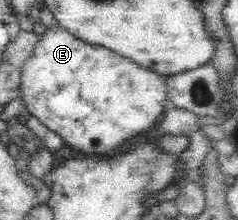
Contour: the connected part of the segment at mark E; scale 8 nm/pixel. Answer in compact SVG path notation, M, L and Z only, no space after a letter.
M61 25L47 27L20 71L20 95L28 115L61 135L67 151L105 155L125 141L147 132L164 113L168 101L165 77L101 45L79 39Z

